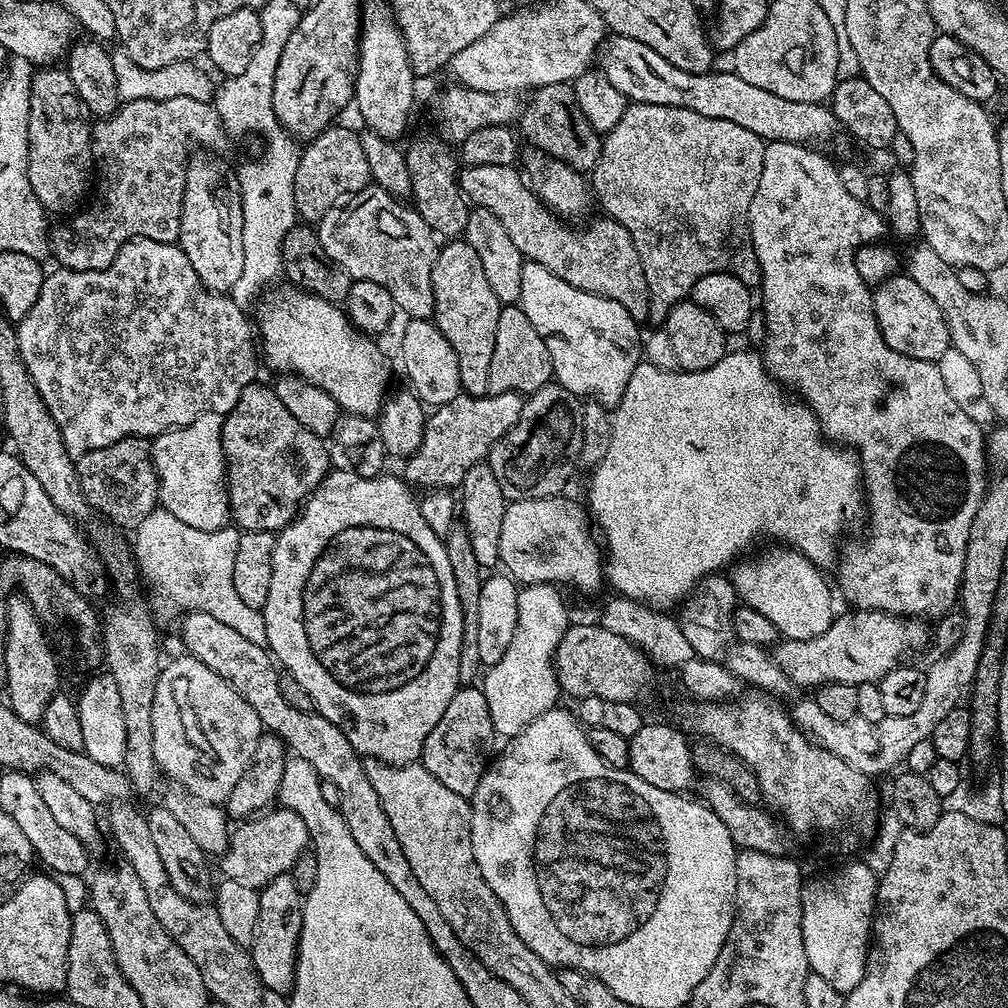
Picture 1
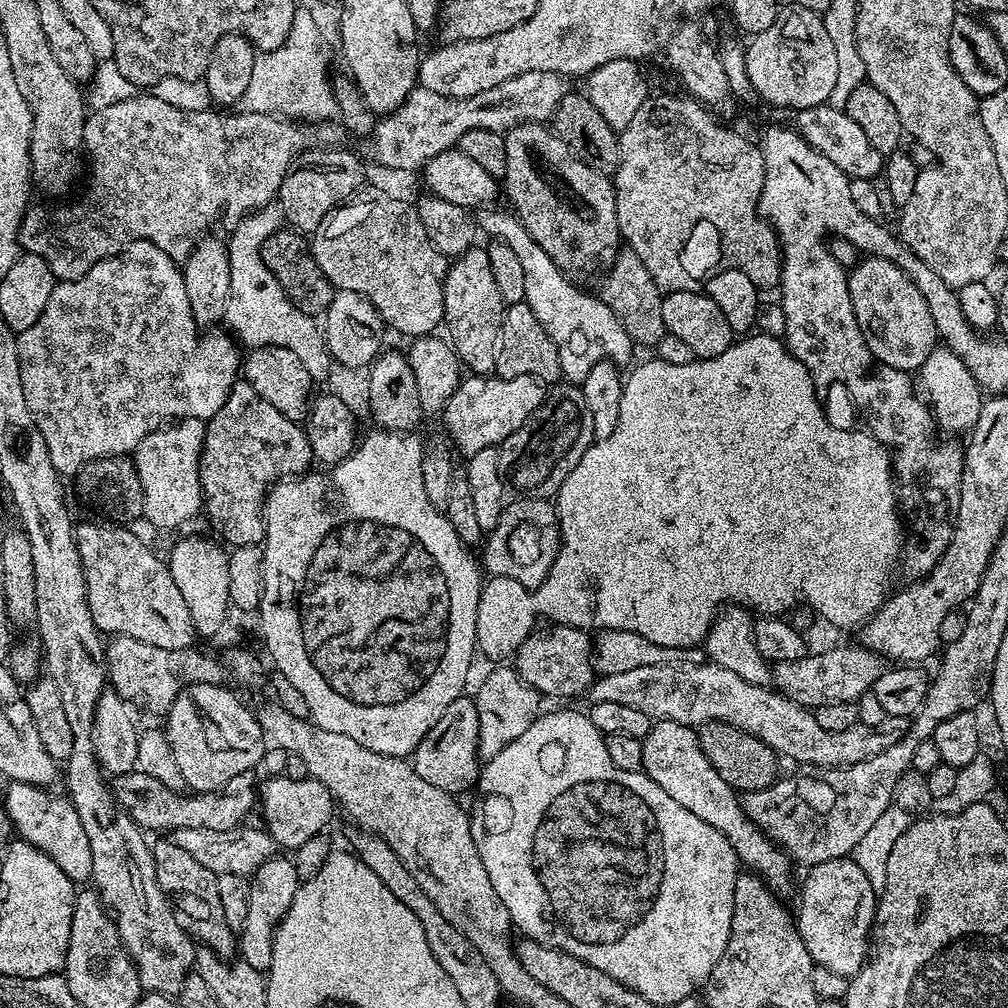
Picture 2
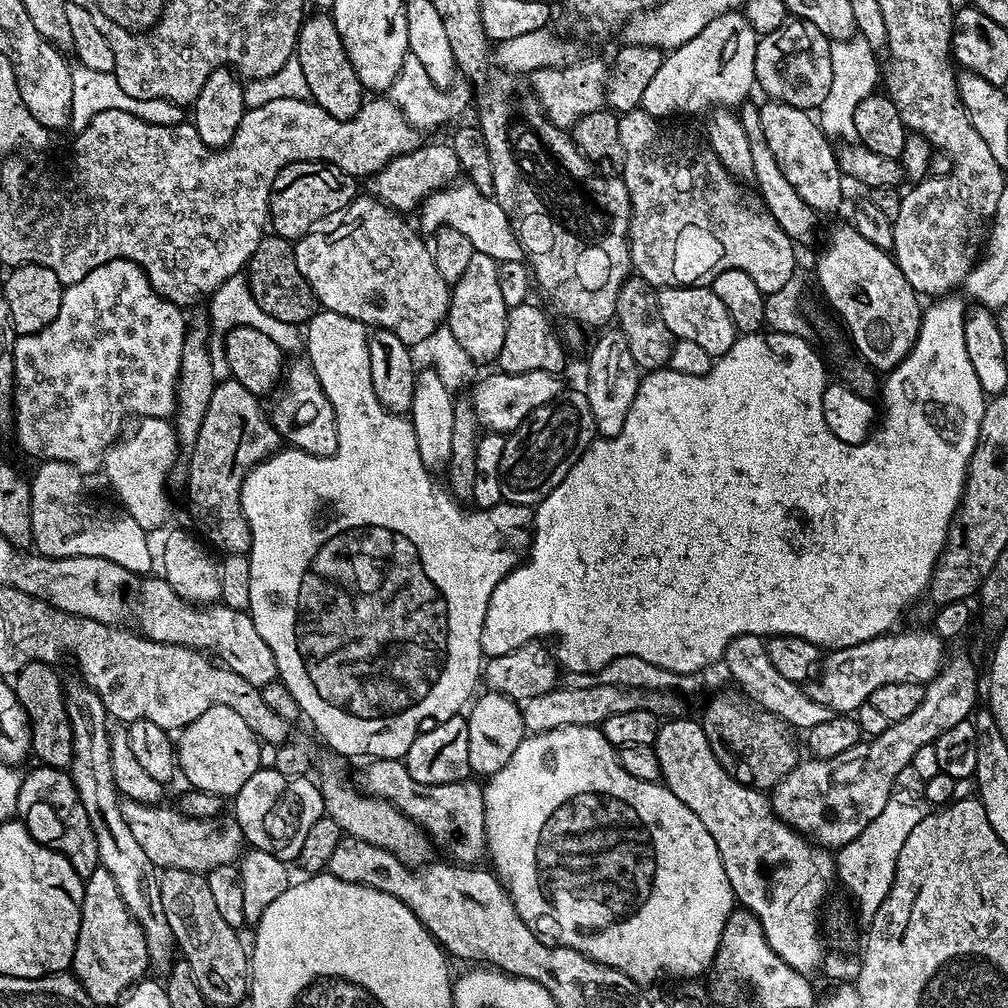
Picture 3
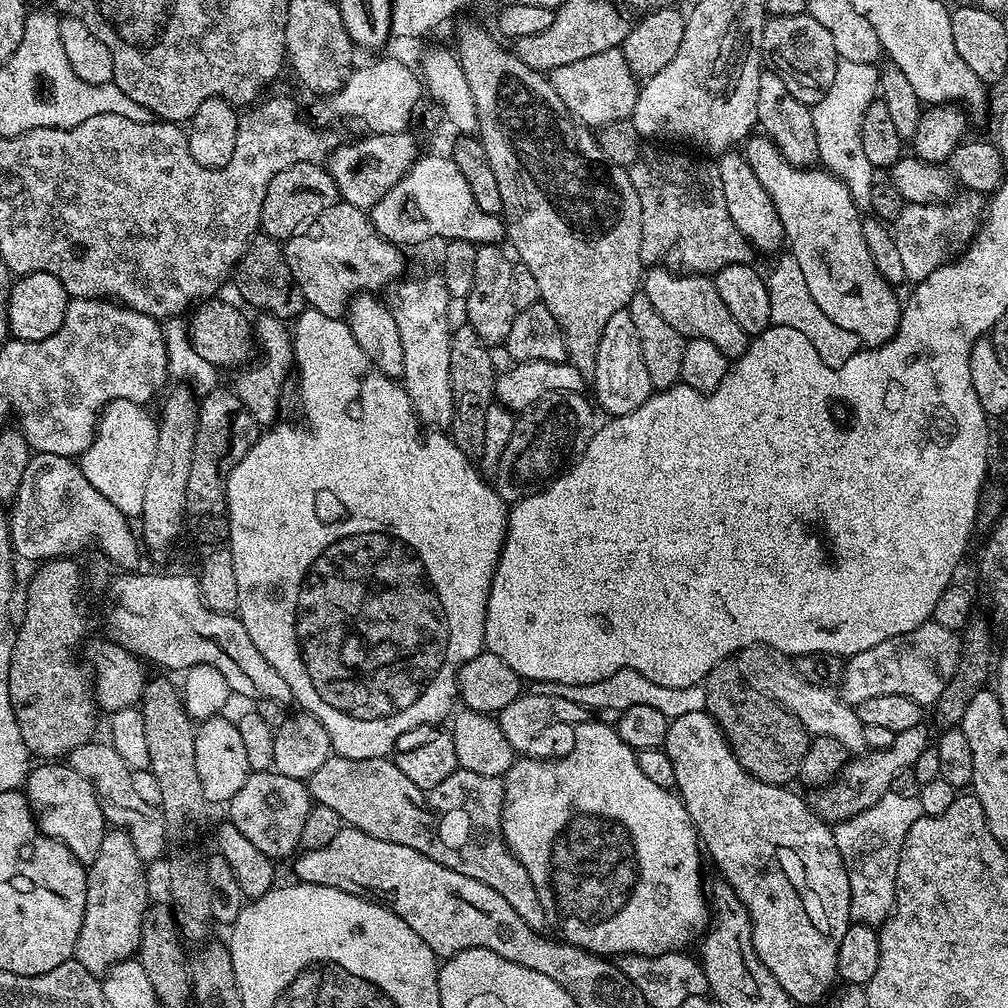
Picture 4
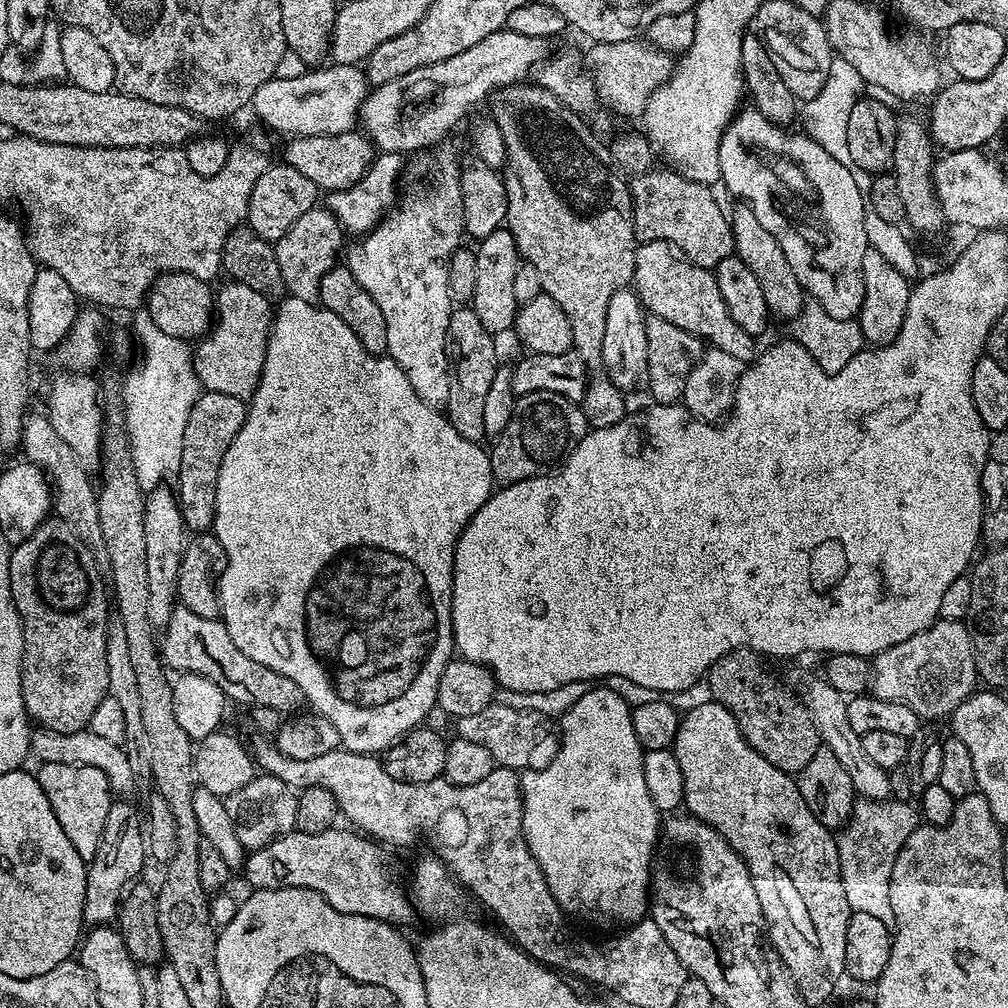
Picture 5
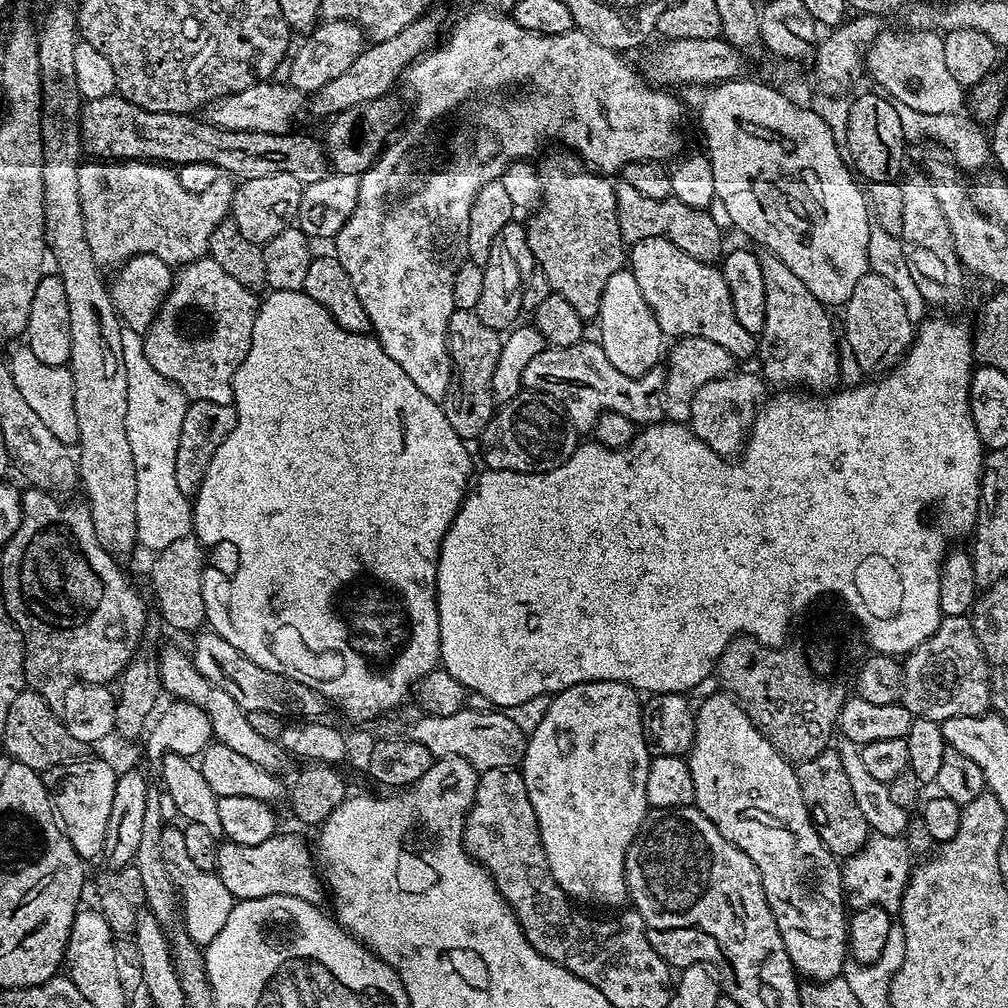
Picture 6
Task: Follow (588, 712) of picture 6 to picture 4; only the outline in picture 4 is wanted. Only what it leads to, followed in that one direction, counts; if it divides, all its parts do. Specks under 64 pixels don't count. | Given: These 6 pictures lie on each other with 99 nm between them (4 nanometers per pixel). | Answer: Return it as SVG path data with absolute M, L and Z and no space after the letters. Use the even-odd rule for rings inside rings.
M589 718L583 724L575 725L576 741L572 744L568 756L564 756L561 760L528 760L532 758L520 758L512 763L510 770L503 773L504 782L504 809L502 810L502 830L504 831L504 841L508 843L508 849L516 855L518 862L522 862L522 866L526 866L526 874L530 874L530 882L534 882L534 890L538 894L538 902L542 902L542 910L544 911L544 919L549 925L560 931L559 939L565 944L573 944L576 948L581 948L587 952L595 952L597 956L605 958L619 958L621 956L657 956L663 952L674 952L677 950L687 949L688 943L692 939L695 941L697 937L705 931L706 925L710 920L710 904L706 899L706 884L704 888L704 880L700 877L700 856L702 860L702 848L698 843L696 835L696 827L693 826L691 818L688 816L684 804L681 802L679 795L675 791L658 786L654 782L650 782L650 778L646 778L646 774L642 774L642 770L638 770L638 758L636 751L630 746L626 746L626 742L622 742L622 738L616 732L615 727L611 723L603 724L600 720Z

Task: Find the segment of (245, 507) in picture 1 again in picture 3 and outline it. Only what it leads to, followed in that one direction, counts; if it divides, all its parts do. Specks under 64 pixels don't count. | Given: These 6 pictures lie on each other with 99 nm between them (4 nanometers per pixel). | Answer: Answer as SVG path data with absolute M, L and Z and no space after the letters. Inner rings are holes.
M231 378L221 379L216 385L214 394L210 394L210 402L206 406L206 418L202 418L202 430L198 430L196 444L190 449L192 456L188 460L188 512L196 523L195 531L209 545L211 543L220 554L242 556L252 547L252 535L246 522L246 514L242 510L240 495L244 479L248 471L256 465L281 451L282 439L273 426L269 413L260 409L261 401L242 382Z

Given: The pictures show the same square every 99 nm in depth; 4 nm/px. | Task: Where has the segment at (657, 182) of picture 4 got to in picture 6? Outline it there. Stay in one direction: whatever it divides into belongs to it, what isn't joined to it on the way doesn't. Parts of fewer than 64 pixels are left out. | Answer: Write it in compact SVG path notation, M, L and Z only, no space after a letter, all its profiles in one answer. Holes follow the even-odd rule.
M623 182L616 184L616 209L625 245L634 245L642 238L665 236L667 240L674 242L674 246L678 246L678 250L690 254L690 258L698 258L698 262L716 264L721 259L720 228L711 216L711 211L691 208L675 198L646 198L646 194L638 194L634 186Z

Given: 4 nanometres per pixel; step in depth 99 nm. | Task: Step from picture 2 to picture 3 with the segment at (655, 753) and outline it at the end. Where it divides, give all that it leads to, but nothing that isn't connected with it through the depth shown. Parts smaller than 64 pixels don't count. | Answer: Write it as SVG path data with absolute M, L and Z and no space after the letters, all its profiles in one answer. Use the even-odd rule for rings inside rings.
M699 719L668 720L660 726L656 739L656 753L660 767L660 780L665 788L670 789L674 798L682 802L694 814L698 814L698 822L710 830L714 838L714 846L718 846L718 854L722 854L722 867L726 869L726 878L730 878L732 895L735 903L745 912L752 912L754 918L762 926L766 934L766 942L770 942L770 950L786 962L796 972L812 974L821 967L826 947L820 941L822 936L822 912L820 907L832 888L837 883L836 862L833 853L827 848L819 847L795 832L789 824L782 822L772 809L772 801L763 791L748 788L732 775L714 758L714 750L710 750L710 742L706 742L706 734L702 730Z

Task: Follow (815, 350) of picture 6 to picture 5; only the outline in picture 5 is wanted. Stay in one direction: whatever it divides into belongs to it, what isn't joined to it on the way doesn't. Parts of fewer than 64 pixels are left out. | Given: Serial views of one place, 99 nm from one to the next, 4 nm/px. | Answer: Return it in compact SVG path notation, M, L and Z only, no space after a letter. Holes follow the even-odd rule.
M740 202L735 205L737 208L730 212L730 223L732 225L732 246L734 254L750 266L754 278L758 278L759 284L762 285L762 294L766 294L766 306L773 317L781 316L785 322L795 318L806 305L806 293L804 287L798 282L798 274L794 274L794 269L790 267L790 261L787 260L786 254L782 254L782 246L754 218L751 208L747 203Z

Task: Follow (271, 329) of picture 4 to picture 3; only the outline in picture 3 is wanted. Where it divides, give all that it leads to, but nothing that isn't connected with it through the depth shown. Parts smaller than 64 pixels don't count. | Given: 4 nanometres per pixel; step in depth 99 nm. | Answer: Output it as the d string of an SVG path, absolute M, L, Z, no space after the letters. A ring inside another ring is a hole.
M300 358L287 365L282 383L275 393L270 419L278 430L281 439L291 447L315 456L332 456L338 446L338 426L334 406L330 406L330 398L322 390L312 365L307 359Z

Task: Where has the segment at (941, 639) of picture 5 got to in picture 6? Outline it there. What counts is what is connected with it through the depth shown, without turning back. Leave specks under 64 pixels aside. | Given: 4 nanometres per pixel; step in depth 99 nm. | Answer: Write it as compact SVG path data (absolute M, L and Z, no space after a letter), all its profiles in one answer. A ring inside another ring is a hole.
M944 616L938 630L903 657L902 703L918 720L945 720L982 716L990 708L988 668L968 616Z

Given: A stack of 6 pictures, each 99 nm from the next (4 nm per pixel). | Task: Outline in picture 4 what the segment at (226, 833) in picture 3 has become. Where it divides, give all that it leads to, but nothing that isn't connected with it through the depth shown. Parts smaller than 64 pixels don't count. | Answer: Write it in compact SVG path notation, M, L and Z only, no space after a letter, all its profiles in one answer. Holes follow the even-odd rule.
M89 742L75 748L66 758L68 767L78 770L78 774L82 774L82 778L86 778L92 784L105 821L112 828L121 828L126 834L130 834L130 842L134 842L134 850L138 850L141 860L151 862L159 856L161 859L165 855L168 843L168 831L163 814L157 805L146 805L145 800L137 795L131 781L133 769L125 764L118 750L108 742L96 743Z

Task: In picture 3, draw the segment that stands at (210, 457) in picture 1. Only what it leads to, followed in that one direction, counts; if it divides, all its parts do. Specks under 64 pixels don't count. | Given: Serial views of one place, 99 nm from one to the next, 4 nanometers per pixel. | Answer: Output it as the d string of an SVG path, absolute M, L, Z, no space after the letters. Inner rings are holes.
M145 416L137 424L140 425L132 433L129 431L104 453L102 465L104 476L121 500L123 511L129 512L144 532L155 534L168 520L168 475L176 464L178 441L171 419Z

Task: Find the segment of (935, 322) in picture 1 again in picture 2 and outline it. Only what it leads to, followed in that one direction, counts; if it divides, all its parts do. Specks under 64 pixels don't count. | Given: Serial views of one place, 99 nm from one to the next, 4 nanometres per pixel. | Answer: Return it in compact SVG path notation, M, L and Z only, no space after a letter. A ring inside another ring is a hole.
M869 256L861 259L860 263L848 272L848 289L850 302L854 302L854 316L858 318L858 326L862 330L862 338L870 354L874 354L878 362L886 366L894 366L894 370L902 370L909 374L915 373L922 367L926 358L930 358L932 351L937 348L938 335L925 298L907 274L894 262Z

